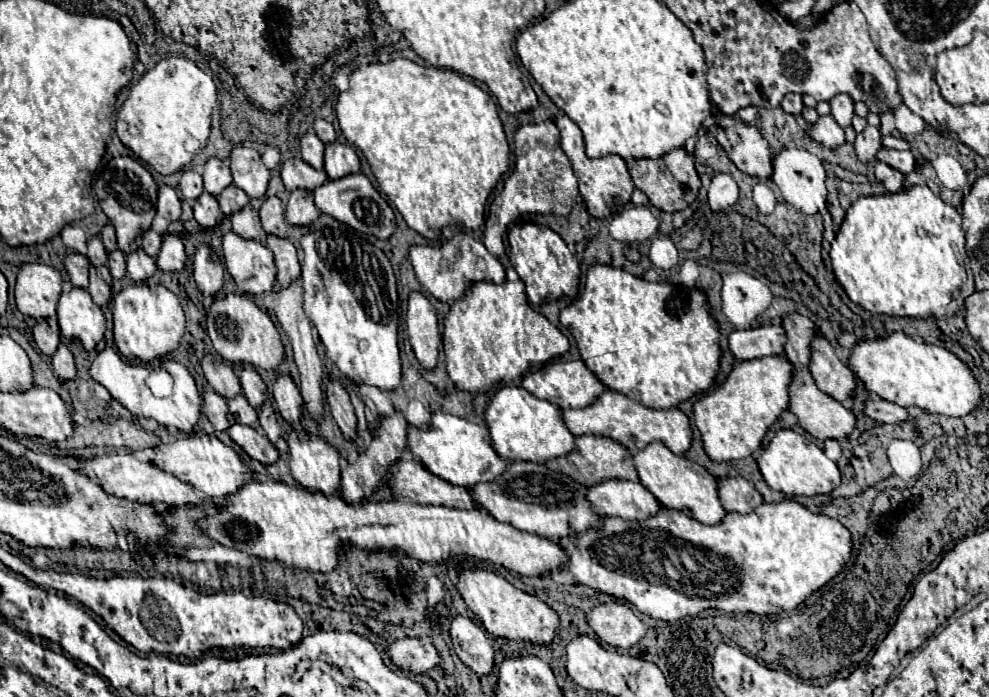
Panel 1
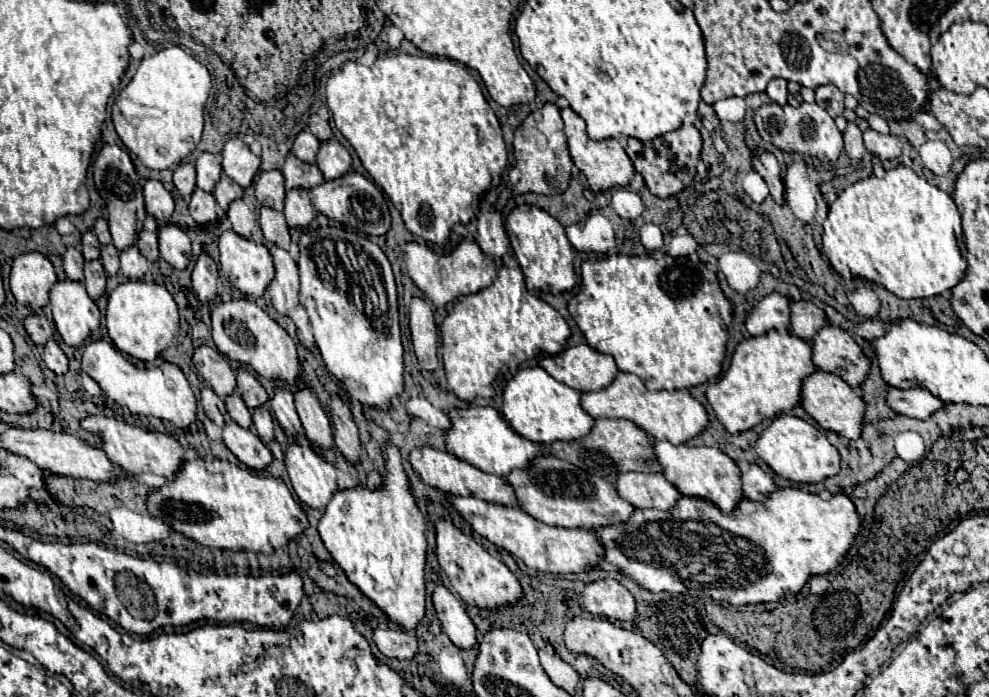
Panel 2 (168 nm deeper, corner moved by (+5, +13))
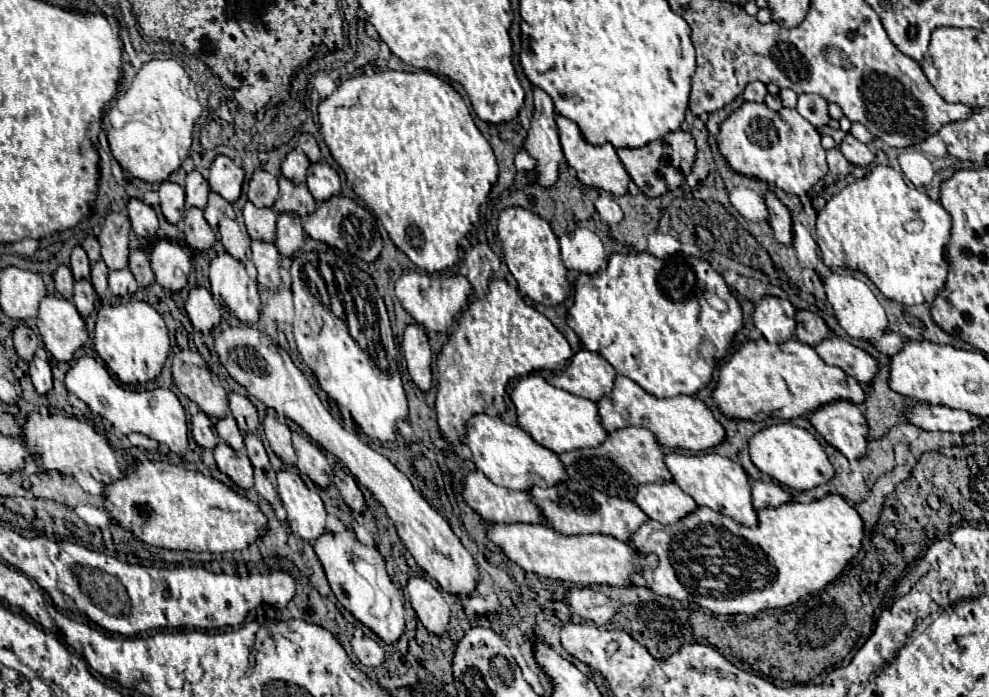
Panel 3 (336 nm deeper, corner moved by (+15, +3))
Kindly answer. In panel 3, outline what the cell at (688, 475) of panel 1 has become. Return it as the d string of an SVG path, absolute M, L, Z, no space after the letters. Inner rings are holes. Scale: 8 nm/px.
M667 453L663 457L673 481L689 495L699 507L711 507L717 513L723 513L737 521L739 525L753 527L757 525L757 511L751 505L751 485L747 473L727 457L717 453L703 453L703 455L679 455Z

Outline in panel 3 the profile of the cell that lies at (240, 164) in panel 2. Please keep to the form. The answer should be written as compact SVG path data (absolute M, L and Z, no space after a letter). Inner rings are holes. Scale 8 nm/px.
M217 155L209 169L209 187L225 197L227 201L237 201L241 195L241 185L245 179L245 171L233 163L227 155Z

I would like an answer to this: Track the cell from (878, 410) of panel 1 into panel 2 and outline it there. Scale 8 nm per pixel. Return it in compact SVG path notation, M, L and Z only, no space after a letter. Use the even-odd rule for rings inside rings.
M891 387L887 393L887 403L891 405L893 411L915 419L927 419L929 415L945 407L945 403L939 397L935 397L931 391L923 387L915 387L915 389Z

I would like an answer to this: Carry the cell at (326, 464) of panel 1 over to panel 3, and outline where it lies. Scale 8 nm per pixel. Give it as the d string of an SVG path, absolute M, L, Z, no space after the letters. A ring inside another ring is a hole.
M287 469L277 473L277 485L293 533L305 541L313 541L325 533L325 505L319 493L311 491L299 473Z

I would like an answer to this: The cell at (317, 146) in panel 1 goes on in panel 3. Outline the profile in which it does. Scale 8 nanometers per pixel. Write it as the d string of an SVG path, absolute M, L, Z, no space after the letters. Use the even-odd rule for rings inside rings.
M293 149L285 157L285 161L281 165L281 173L293 183L305 183L305 175L307 175L309 165L311 163L305 157L305 153L301 153L301 149Z

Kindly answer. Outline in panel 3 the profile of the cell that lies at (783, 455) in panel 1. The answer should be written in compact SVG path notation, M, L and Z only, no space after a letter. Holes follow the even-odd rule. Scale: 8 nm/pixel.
M777 423L755 433L749 439L749 455L761 473L795 491L807 491L833 479L833 465L829 463L819 441L807 429L791 423Z

